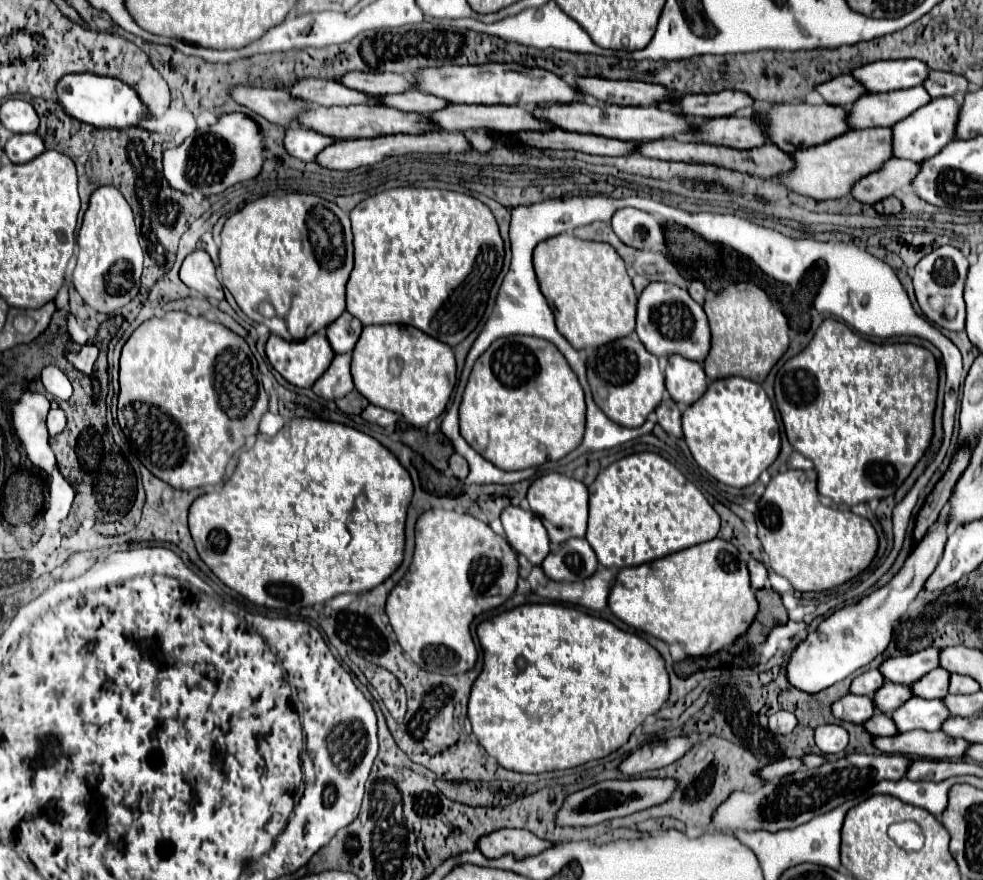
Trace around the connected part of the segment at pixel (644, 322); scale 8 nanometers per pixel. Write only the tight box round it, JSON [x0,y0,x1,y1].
[637,281,711,363]

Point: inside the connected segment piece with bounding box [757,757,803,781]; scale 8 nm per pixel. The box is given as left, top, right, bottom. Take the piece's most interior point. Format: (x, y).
(779, 769)

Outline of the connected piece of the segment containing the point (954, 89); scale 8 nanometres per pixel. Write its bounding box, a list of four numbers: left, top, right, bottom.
[923,71,967,97]

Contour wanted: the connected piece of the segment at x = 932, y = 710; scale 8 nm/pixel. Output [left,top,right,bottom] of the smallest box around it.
[891,697,949,733]

